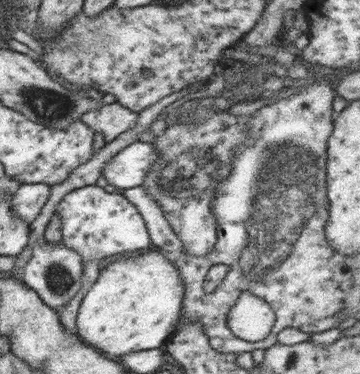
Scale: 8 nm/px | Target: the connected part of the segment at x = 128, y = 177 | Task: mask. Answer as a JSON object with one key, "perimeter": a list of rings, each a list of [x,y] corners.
{"perimeter":[[[135,142],[119,151],[103,169],[103,176],[110,185],[125,192],[143,185],[152,162],[160,159],[160,151],[150,143]]]}

